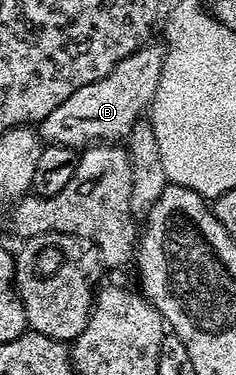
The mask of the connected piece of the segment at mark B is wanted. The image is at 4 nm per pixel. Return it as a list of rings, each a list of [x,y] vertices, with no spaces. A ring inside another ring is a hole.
[[[163,46],[139,47],[130,57],[118,61],[118,65],[106,77],[82,89],[70,93],[54,113],[38,124],[38,134],[45,144],[54,147],[84,149],[105,141],[120,141],[128,136],[133,124],[151,108],[152,98],[158,89],[164,60]]]

